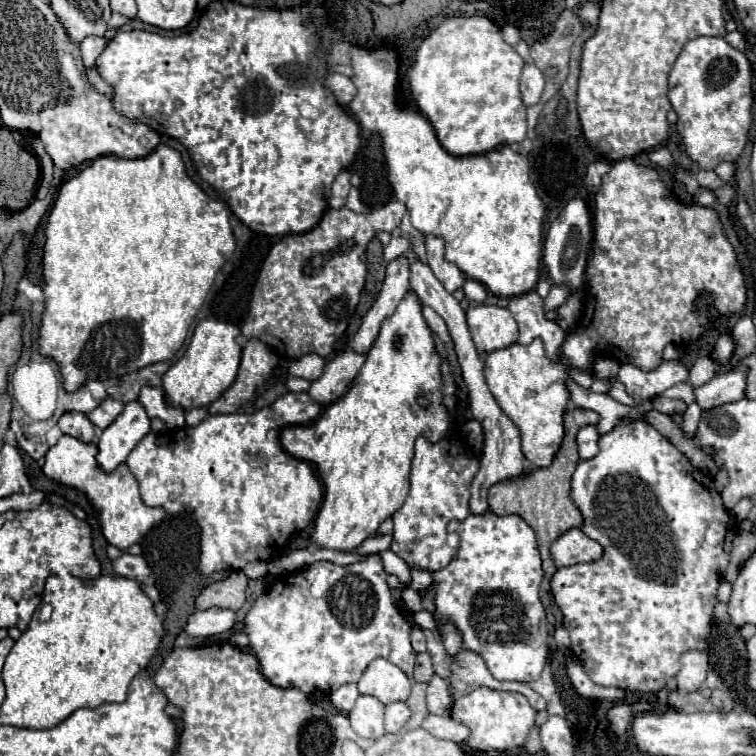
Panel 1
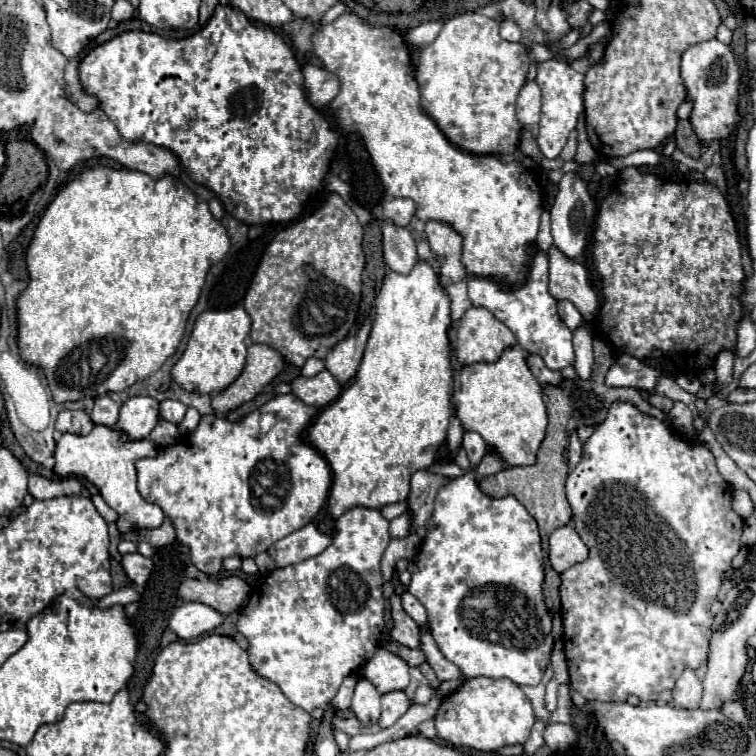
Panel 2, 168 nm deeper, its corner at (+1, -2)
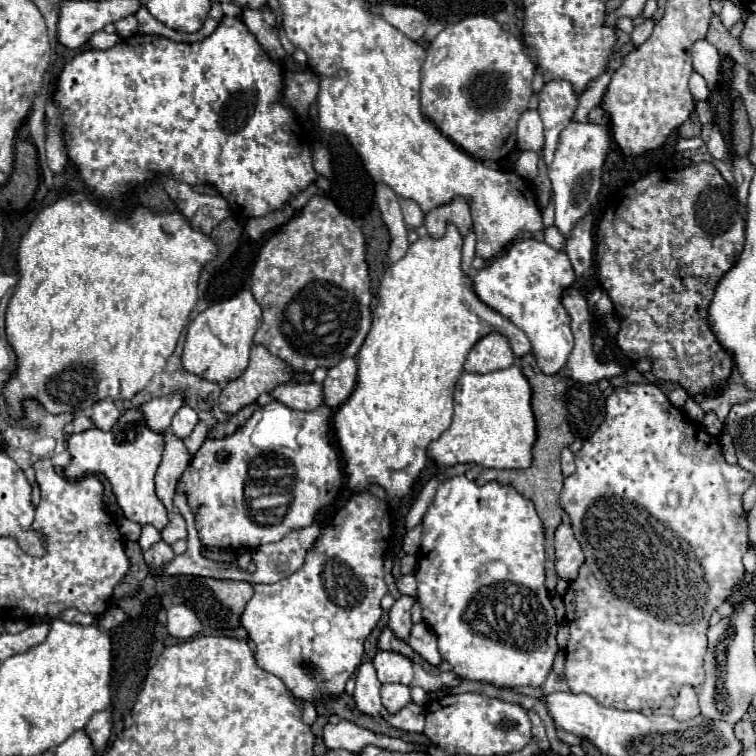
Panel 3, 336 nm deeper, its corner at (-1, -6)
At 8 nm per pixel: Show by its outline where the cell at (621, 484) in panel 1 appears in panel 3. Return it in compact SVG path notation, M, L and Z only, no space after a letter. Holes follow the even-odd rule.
M626 384L622 388L614 388L614 392L606 396L606 416L598 430L584 442L584 446L576 454L576 472L564 480L560 498L560 506L570 516L574 536L586 554L586 562L580 568L580 576L570 584L568 592L564 594L566 622L570 628L564 678L572 692L590 694L598 704L604 706L640 712L644 708L660 708L660 702L668 696L678 696L682 686L700 686L704 682L702 664L708 646L708 618L730 596L730 590L742 580L746 572L742 566L742 556L750 544L746 520L748 514L742 508L742 494L752 486L752 480L754 476L740 464L728 464L724 460L718 438L692 424L684 410L672 406L656 384Z

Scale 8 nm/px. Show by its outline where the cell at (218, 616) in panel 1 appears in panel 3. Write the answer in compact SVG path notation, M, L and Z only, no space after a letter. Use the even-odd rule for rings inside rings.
M170 606L166 628L168 628L170 636L188 640L188 638L192 638L194 634L198 634L202 630L202 624L200 624L200 620L196 620L196 614L190 608Z

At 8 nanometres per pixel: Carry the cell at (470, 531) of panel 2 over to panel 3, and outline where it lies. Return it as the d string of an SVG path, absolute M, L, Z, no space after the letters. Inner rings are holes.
M464 474L462 476L454 476L444 480L438 490L436 496L432 500L432 504L426 510L426 516L422 520L424 532L422 532L422 546L418 552L418 568L416 568L416 582L418 582L418 594L416 600L422 606L422 616L426 620L426 624L434 630L436 638L438 638L438 650L442 654L442 658L452 666L452 670L468 680L476 680L476 682L486 682L486 684L494 684L500 688L514 688L514 686L542 686L546 676L552 670L554 664L554 656L558 652L558 644L556 644L556 616L554 616L554 606L550 604L550 594L544 586L544 560L546 560L546 552L544 552L544 532L542 532L542 520L538 518L534 504L524 498L522 494L516 492L514 486L510 484L500 484L500 482L486 482L484 486L478 486L476 482L468 480Z

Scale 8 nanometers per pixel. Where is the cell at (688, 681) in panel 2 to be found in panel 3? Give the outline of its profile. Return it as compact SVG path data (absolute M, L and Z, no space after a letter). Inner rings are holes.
M684 686L676 698L676 704L672 708L672 716L676 720L690 720L700 714L698 708L698 694L692 686Z

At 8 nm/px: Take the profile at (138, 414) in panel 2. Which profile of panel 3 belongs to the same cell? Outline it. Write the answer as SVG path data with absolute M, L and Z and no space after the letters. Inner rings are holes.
M174 392L168 396L160 396L154 398L150 402L146 402L144 406L140 406L140 410L146 416L146 422L152 430L156 432L166 432L170 428L172 416L178 412L178 408L182 408L186 404L186 396L184 392Z

